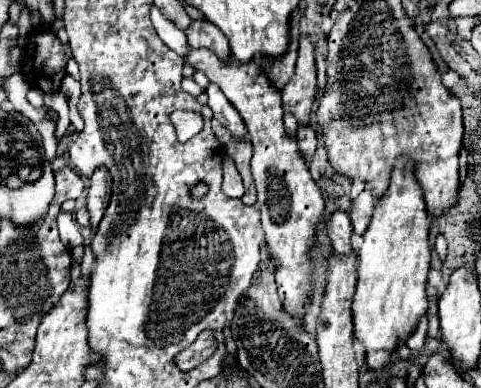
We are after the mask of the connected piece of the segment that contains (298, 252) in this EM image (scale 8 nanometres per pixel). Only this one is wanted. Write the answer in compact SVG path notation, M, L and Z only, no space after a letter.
M191 49L185 61L193 69L201 69L211 83L219 85L225 97L233 103L233 107L243 117L247 131L253 143L253 159L251 171L257 185L257 201L261 209L261 223L265 231L265 241L269 245L269 255L277 263L275 281L279 289L279 297L289 315L303 319L305 317L305 299L311 293L311 257L309 249L315 241L315 229L321 223L325 201L321 189L313 181L307 163L299 151L297 137L285 133L283 127L283 109L281 109L281 93L267 81L263 69L255 63L239 63L233 57L225 63L209 49Z

